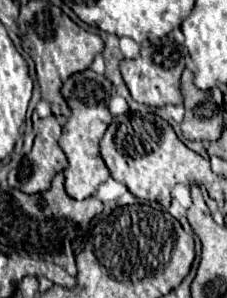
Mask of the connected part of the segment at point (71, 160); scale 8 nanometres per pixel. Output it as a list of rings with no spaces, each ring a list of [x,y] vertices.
[[[92,69],[72,75],[62,85],[62,97],[66,99],[66,103],[72,111],[68,123],[62,127],[62,137],[60,137],[60,147],[68,157],[68,169],[64,171],[66,193],[72,199],[86,199],[86,197],[96,195],[98,187],[110,177],[110,171],[108,171],[106,163],[102,161],[100,149],[98,149],[98,143],[100,143],[106,127],[112,121],[112,115],[108,111],[110,95],[112,95],[110,81],[104,75],[94,73]]]

